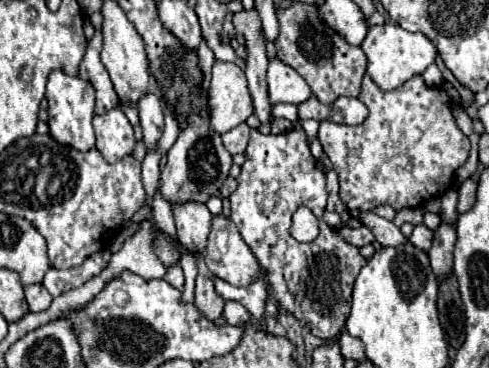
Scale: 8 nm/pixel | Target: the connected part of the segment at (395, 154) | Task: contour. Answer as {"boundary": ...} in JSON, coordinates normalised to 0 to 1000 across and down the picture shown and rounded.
{"boundary":[[[755,204],[742,209],[734,269],[751,285],[755,318],[726,345],[656,329],[652,383],[661,410],[673,421],[685,470],[693,476],[693,530],[706,563],[759,573],[775,557],[800,557],[808,573],[828,563],[861,563],[873,541],[910,524],[930,465],[959,427],[959,378],[935,345],[922,307],[922,269],[902,236],[869,231],[865,209],[840,209],[804,247],[779,247]]]}

